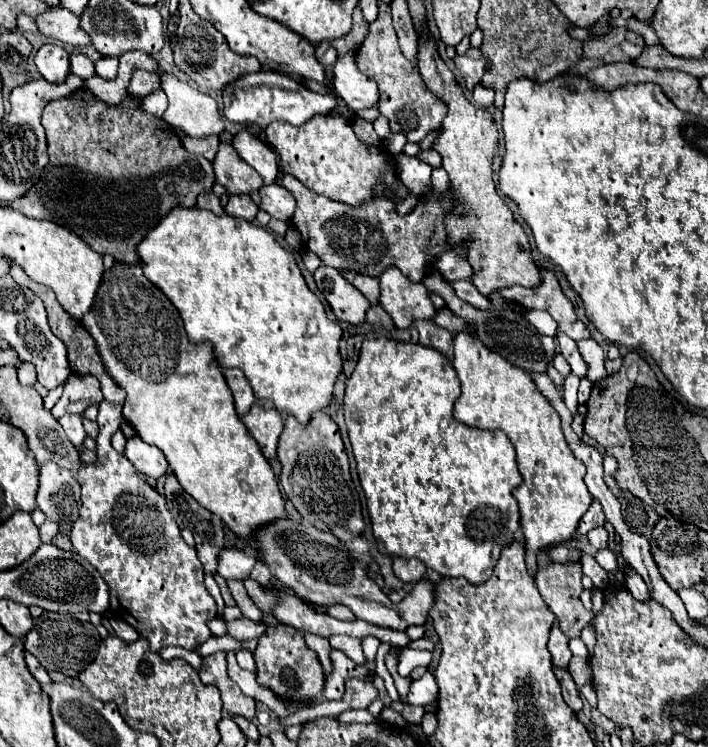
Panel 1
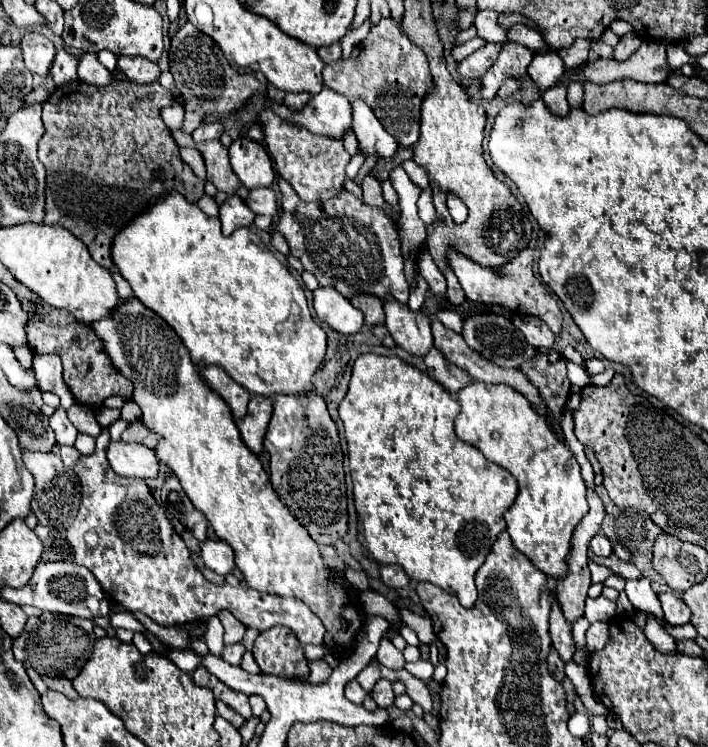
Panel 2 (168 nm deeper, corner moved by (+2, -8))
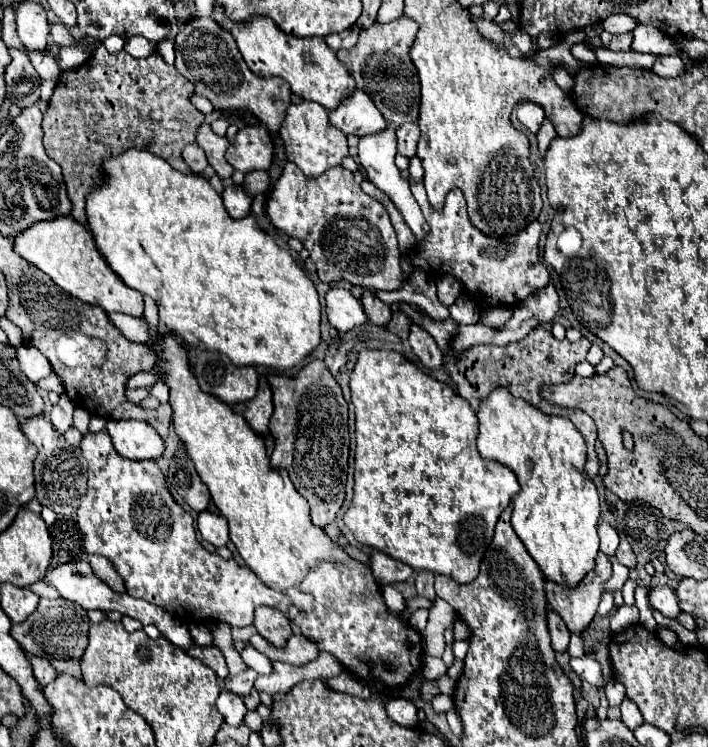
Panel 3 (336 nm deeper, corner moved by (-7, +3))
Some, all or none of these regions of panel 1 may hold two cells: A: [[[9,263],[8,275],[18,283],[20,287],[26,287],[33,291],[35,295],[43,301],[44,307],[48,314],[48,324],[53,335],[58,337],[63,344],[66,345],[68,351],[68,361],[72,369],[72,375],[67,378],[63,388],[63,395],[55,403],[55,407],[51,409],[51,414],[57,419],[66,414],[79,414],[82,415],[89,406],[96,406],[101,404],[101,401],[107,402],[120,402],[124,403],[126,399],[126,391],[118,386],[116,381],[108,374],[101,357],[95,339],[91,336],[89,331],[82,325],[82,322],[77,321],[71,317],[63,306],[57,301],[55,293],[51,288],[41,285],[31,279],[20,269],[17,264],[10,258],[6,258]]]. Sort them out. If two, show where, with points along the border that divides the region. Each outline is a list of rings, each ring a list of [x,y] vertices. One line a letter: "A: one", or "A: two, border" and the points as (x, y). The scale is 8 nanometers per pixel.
A: two, border (72, 373), (91, 374), (98, 381), (104, 399)

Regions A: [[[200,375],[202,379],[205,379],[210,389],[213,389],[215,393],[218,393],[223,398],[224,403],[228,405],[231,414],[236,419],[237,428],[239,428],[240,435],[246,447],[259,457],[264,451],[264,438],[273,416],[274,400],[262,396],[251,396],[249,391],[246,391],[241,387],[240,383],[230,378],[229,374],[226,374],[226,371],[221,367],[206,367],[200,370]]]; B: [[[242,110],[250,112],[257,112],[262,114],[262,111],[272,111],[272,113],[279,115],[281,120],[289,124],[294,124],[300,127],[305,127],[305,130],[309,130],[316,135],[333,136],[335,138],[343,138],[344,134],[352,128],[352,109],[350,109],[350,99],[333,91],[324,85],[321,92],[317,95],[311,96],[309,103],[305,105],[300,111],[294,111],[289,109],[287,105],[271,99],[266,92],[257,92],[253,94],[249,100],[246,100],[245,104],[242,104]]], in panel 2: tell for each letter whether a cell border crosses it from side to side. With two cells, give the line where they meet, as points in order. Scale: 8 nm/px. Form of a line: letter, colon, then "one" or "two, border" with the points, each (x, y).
A: two, border (251, 396), (246, 413), (236, 420)
B: one

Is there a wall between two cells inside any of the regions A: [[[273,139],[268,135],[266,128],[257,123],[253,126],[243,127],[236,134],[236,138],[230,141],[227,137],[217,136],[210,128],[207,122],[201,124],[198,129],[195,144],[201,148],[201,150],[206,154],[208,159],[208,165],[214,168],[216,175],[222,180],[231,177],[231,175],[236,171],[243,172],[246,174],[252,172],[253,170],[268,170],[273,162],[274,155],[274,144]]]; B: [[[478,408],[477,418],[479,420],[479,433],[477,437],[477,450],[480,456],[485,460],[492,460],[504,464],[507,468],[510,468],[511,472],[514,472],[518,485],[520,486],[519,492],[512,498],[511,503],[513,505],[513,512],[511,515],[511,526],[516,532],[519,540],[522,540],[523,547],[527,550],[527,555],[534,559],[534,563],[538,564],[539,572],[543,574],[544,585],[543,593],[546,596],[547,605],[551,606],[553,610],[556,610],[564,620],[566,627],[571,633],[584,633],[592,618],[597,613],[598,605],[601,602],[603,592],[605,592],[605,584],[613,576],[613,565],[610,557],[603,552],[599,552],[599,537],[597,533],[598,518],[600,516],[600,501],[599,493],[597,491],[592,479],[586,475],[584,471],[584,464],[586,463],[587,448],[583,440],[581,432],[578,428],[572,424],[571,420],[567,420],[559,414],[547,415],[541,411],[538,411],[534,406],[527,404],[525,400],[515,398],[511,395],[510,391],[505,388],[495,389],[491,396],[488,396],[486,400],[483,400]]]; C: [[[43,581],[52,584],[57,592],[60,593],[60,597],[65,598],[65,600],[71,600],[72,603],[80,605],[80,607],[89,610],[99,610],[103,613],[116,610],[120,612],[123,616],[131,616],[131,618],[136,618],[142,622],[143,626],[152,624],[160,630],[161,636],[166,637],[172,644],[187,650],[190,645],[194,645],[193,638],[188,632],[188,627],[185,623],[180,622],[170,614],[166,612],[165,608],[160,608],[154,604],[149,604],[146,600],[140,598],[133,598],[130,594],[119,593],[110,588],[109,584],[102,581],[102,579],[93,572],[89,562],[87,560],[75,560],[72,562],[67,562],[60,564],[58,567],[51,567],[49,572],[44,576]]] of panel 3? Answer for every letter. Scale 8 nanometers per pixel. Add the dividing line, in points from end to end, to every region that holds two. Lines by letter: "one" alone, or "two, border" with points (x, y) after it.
A: two, border (229, 142), (224, 158), (235, 169)
B: two, border (599, 552), (594, 566), (576, 587), (568, 588), (560, 586), (549, 579), (545, 580)
C: one

